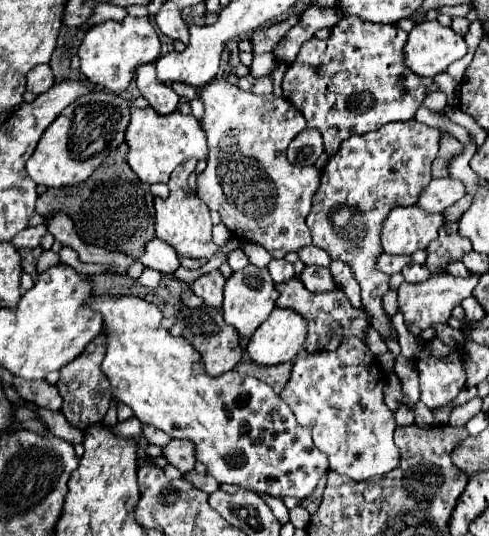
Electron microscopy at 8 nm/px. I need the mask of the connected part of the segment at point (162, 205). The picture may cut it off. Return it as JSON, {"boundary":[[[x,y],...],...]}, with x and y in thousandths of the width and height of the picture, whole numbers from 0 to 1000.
{"boundary":[[[382,297],[378,304],[370,304],[370,312],[362,312],[362,319],[354,319],[350,334],[346,334],[346,368],[329,371],[317,368],[317,435],[325,446],[333,446],[337,453],[346,453],[366,476],[387,476],[387,479],[419,479],[431,483],[431,476],[448,465],[436,450],[431,450],[431,401],[427,401],[427,386],[387,353],[382,345],[382,330],[391,319],[399,319],[403,300],[399,297]]]}

